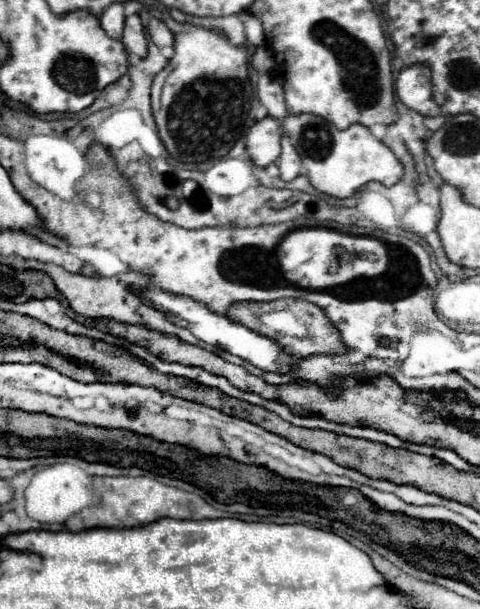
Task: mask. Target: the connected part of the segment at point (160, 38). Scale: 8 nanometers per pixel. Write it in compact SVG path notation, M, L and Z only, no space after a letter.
M151 17L147 29L149 29L149 35L151 35L151 39L153 39L153 43L155 43L157 47L165 47L165 45L173 45L173 43L175 43L173 33L169 31L169 27L167 27L161 19Z

